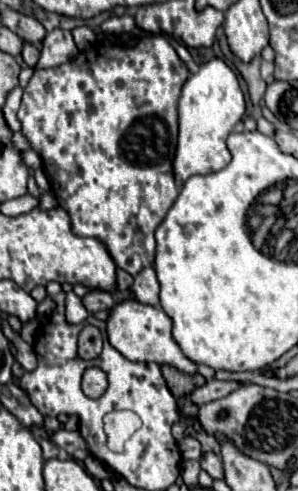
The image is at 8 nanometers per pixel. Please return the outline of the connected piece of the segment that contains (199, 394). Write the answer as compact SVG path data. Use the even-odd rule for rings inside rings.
M208 380L204 386L200 386L200 388L196 388L192 394L190 394L190 398L198 404L198 406L202 406L202 404L206 404L206 402L210 402L210 400L218 400L218 398L224 398L224 396L228 396L232 390L238 390L242 386L242 382L238 382L238 380L226 380L226 382L222 382L222 380Z

